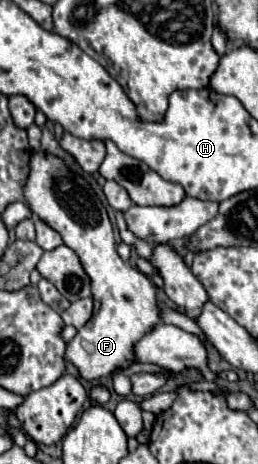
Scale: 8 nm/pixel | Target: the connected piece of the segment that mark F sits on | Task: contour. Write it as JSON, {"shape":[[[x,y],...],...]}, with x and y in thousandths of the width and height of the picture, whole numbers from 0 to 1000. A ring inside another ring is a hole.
{"shape":[[[174,328],[120,336],[120,375],[97,397],[97,440],[236,504],[244,522],[291,539],[337,595],[353,599],[353,634],[368,651],[360,681],[260,741],[252,776],[283,780],[329,819],[376,819],[461,793],[492,793],[523,780],[523,741],[624,690],[601,612],[554,586],[508,578],[508,569],[461,556],[438,487],[422,483],[399,440],[353,401],[322,384],[291,384],[229,341]]]}

